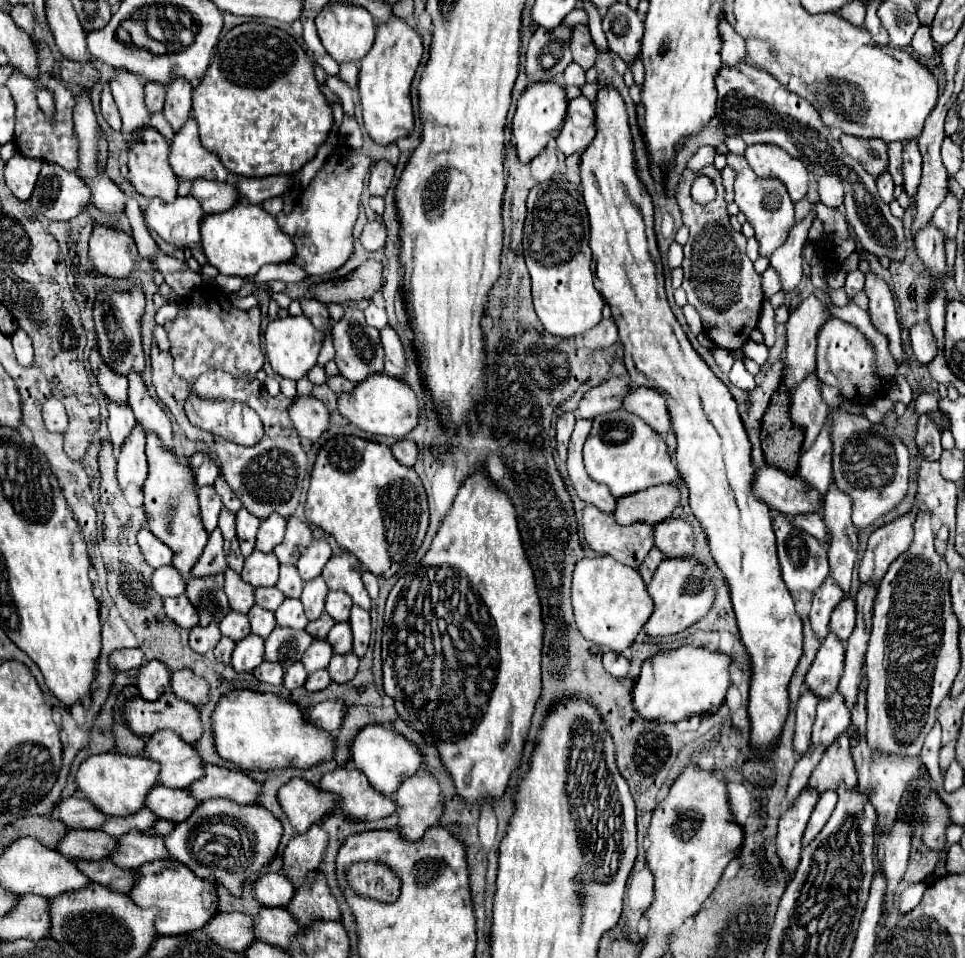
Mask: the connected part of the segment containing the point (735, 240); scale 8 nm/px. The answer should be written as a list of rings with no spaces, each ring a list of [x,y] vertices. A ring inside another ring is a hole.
[[[715,165],[703,167],[701,171],[687,171],[677,187],[677,203],[683,211],[683,223],[689,227],[689,241],[685,245],[683,259],[683,289],[687,293],[689,305],[693,305],[701,319],[705,333],[717,347],[737,349],[741,347],[751,331],[757,327],[763,293],[761,293],[761,275],[753,269],[753,261],[749,261],[745,253],[745,237],[737,237],[729,223],[727,203],[725,203],[725,187],[721,183],[721,171]],[[699,175],[707,175],[717,185],[717,199],[709,205],[697,205],[691,199],[691,185]]]

